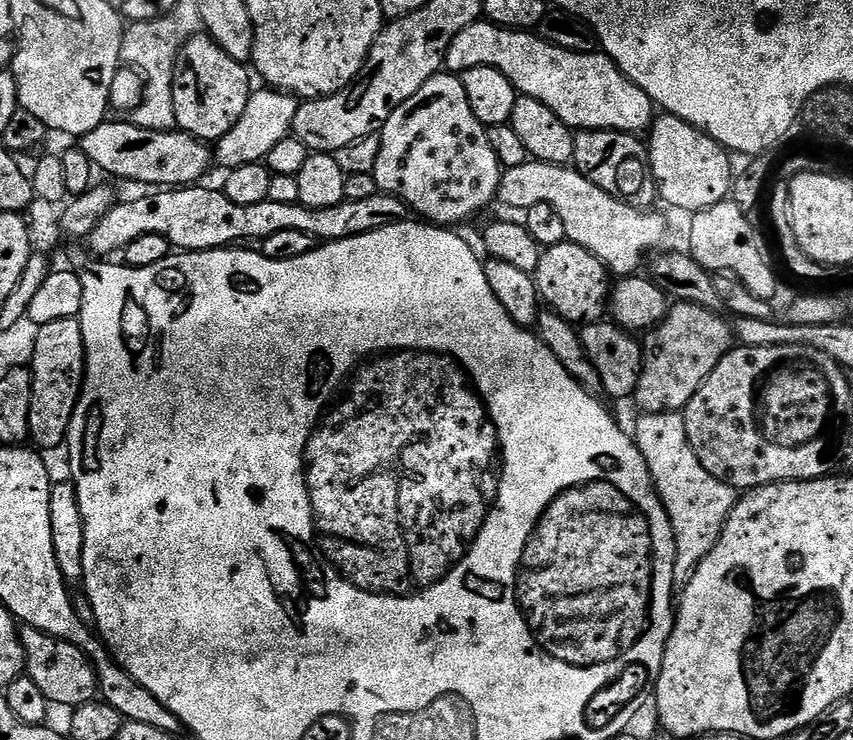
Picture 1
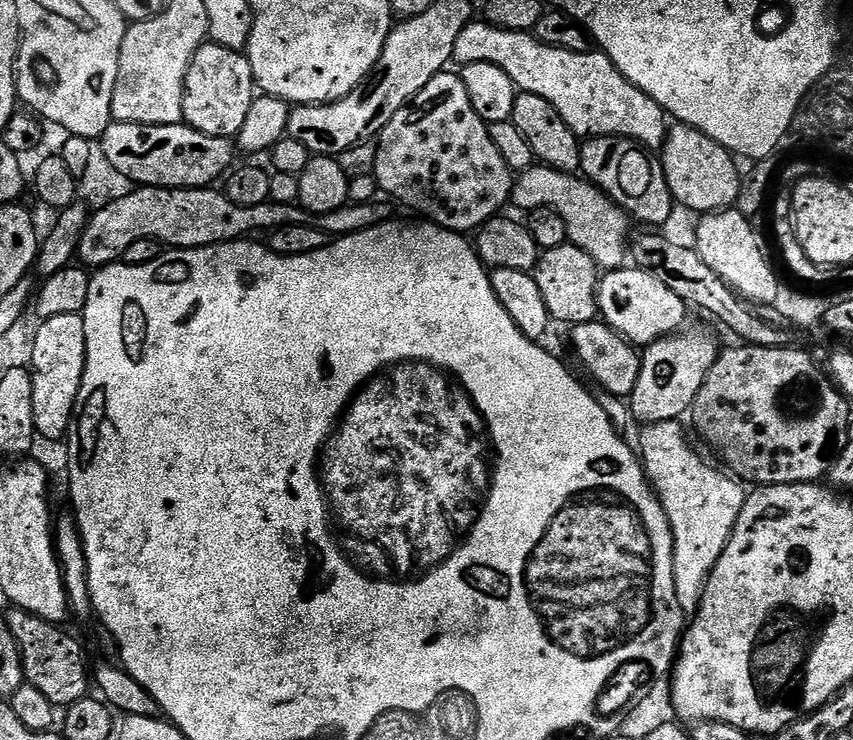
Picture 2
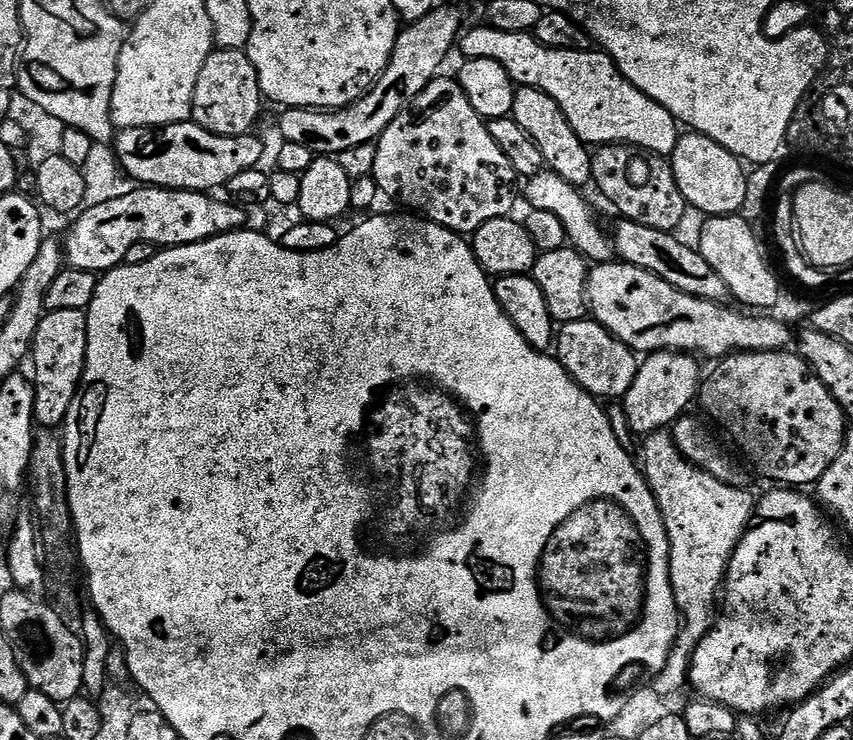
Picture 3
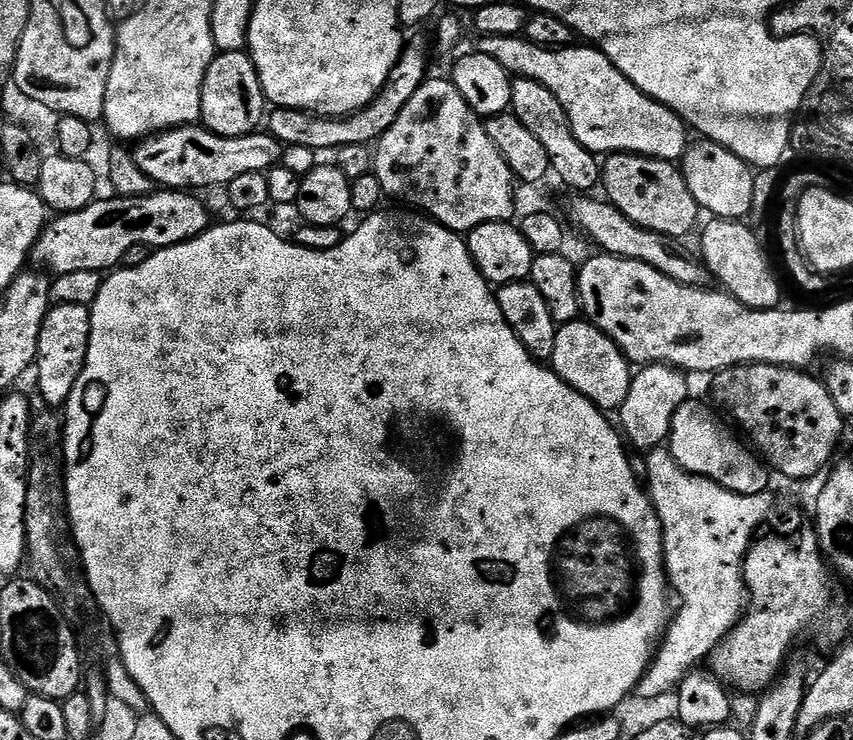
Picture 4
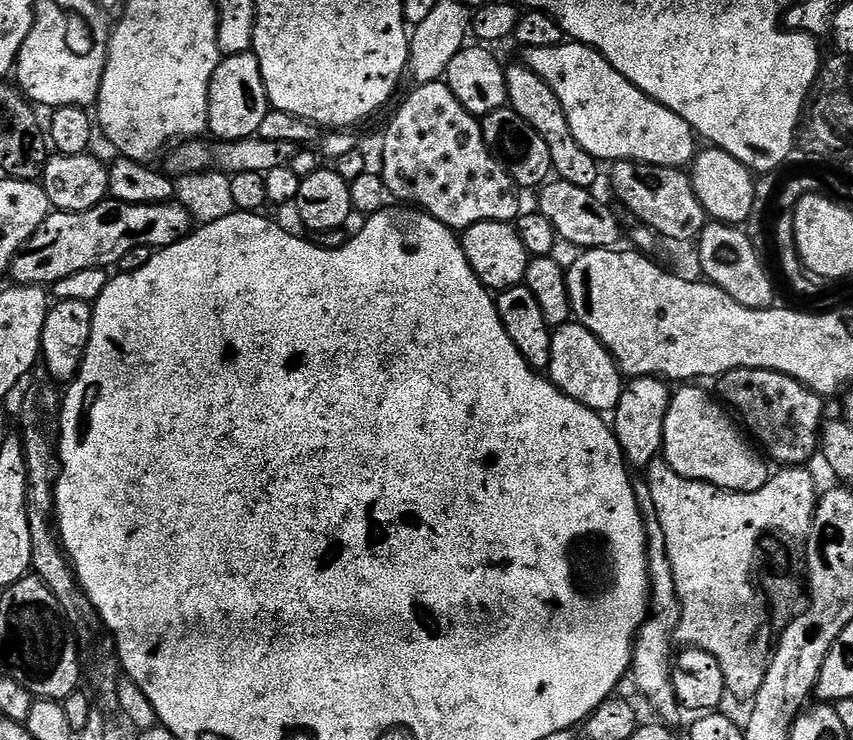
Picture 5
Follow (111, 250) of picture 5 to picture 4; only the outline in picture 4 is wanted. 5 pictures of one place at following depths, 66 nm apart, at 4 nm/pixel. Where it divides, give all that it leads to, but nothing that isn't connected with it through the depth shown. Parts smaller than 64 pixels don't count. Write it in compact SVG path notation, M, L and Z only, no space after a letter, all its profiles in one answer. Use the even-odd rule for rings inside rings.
M156 190L150 196L139 196L133 200L125 196L112 200L97 198L82 210L57 215L56 221L53 219L36 239L31 263L40 270L48 267L47 271L56 276L74 274L74 270L94 270L104 274L115 269L123 261L126 250L135 244L144 244L149 250L170 250L175 244L193 240L210 226L210 213L205 208L205 201L196 196L199 195L188 190Z

